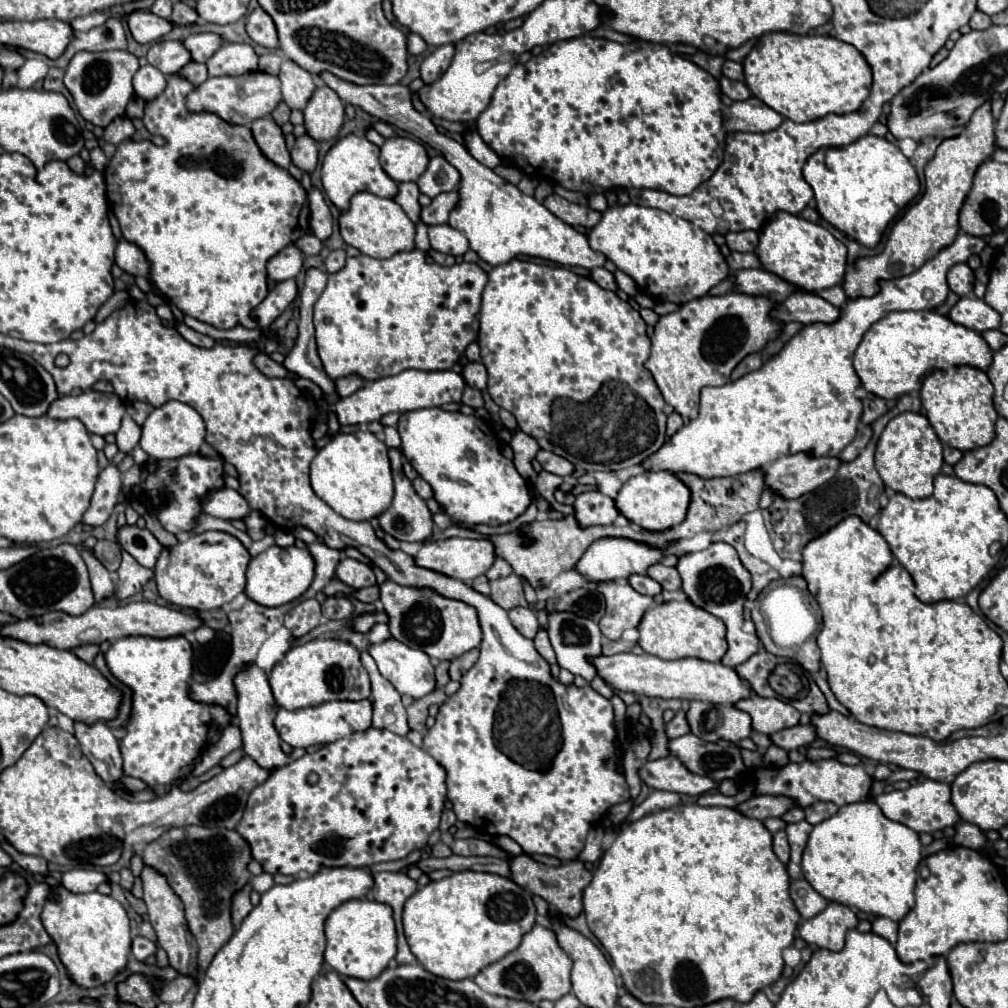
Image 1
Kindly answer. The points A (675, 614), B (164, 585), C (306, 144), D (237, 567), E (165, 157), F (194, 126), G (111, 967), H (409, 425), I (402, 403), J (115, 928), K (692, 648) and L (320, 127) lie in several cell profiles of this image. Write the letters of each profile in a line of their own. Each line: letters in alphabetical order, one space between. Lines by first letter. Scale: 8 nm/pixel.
A K
B D
C
E F
G J
H
I
L

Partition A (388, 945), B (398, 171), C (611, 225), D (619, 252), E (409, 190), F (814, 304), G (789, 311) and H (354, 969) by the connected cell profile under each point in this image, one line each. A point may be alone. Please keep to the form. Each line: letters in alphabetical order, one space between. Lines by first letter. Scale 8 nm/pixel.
A H
B
C D
E
F G

